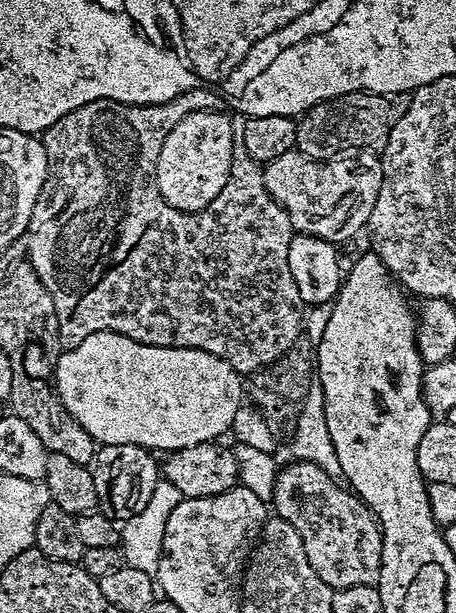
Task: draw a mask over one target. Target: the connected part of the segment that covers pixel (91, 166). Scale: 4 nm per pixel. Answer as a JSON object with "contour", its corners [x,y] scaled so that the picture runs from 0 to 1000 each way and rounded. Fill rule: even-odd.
{"contour":[[[454,142],[428,144],[423,150],[401,150],[390,160],[353,170],[279,170],[257,163],[208,163],[189,166],[189,173],[171,173],[171,179],[154,179],[145,192],[127,192],[118,206],[94,217],[96,243],[105,253],[105,282],[101,297],[83,316],[83,330],[75,330],[75,349],[66,349],[57,393],[61,392],[59,429],[83,447],[101,473],[110,473],[110,486],[118,486],[118,512],[132,533],[132,558],[143,569],[171,564],[197,545],[208,542],[257,542],[276,551],[294,551],[294,558],[311,558],[329,564],[364,564],[366,568],[423,568],[452,571],[478,584],[487,584],[513,605],[529,610],[568,607],[570,602],[603,594],[636,564],[662,545],[658,527],[667,522],[671,498],[654,480],[654,467],[636,447],[636,395],[645,374],[627,343],[583,310],[575,269],[539,248],[535,237],[535,196],[524,188],[513,191],[518,202],[518,254],[515,279],[509,279],[489,302],[471,308],[465,328],[432,346],[401,346],[384,339],[360,321],[362,308],[346,297],[346,271],[351,268],[353,233],[366,227],[373,206],[382,197],[404,191],[421,173],[434,170],[434,160],[469,160],[469,147]]]}

